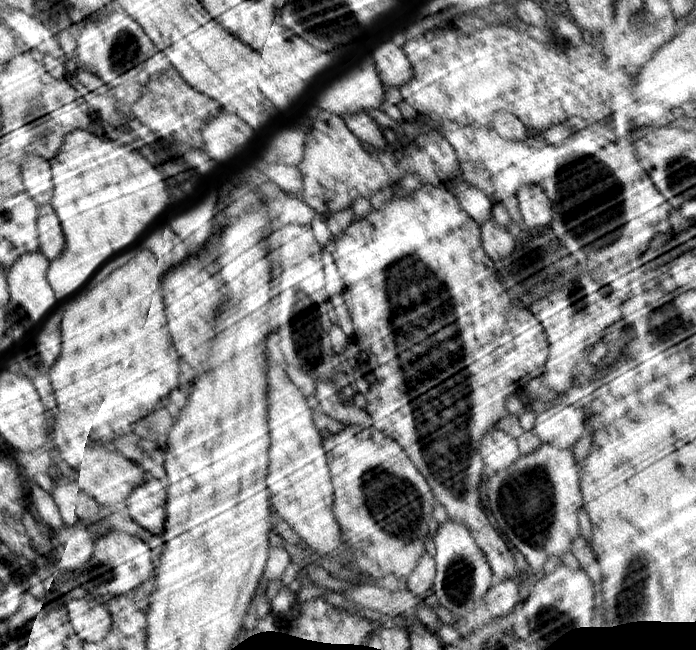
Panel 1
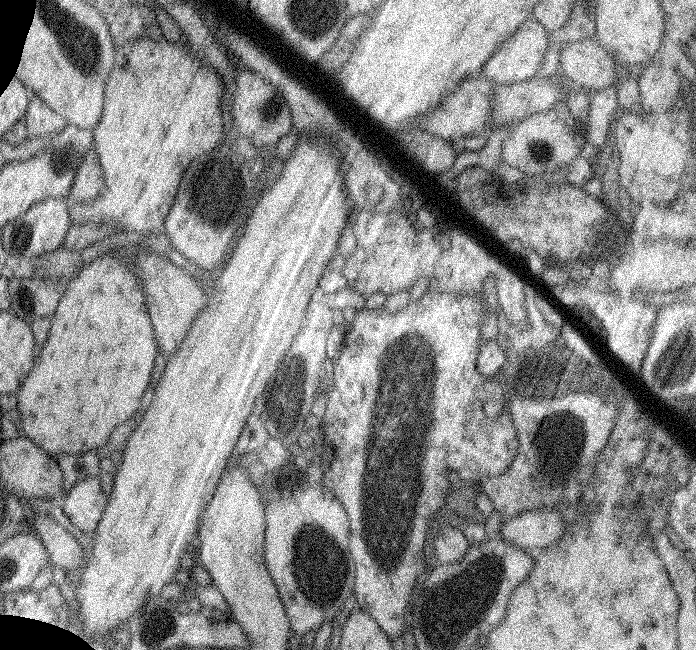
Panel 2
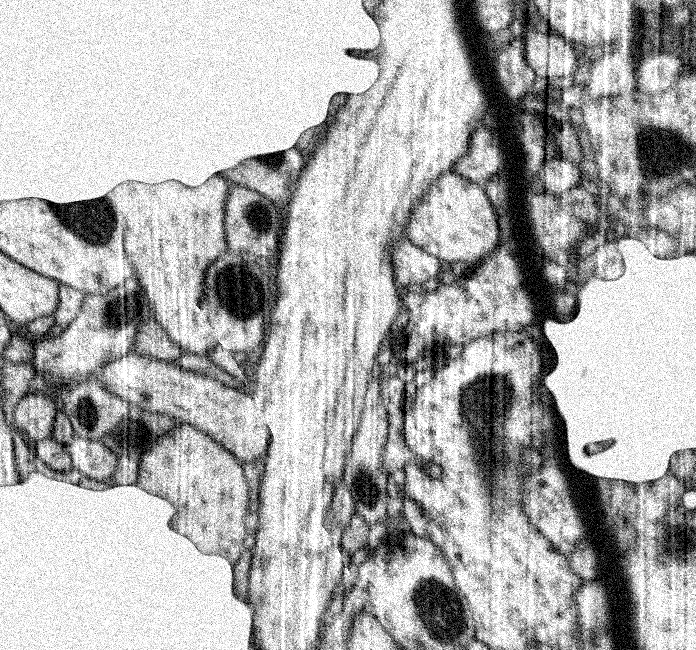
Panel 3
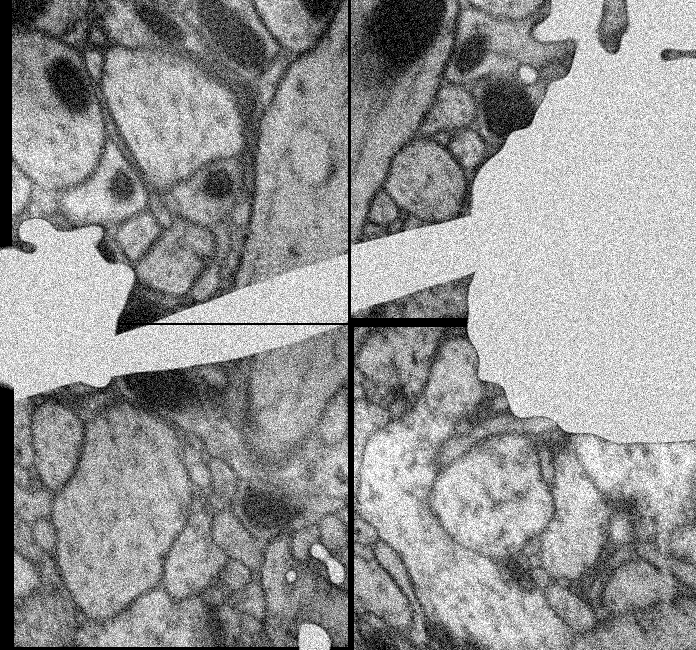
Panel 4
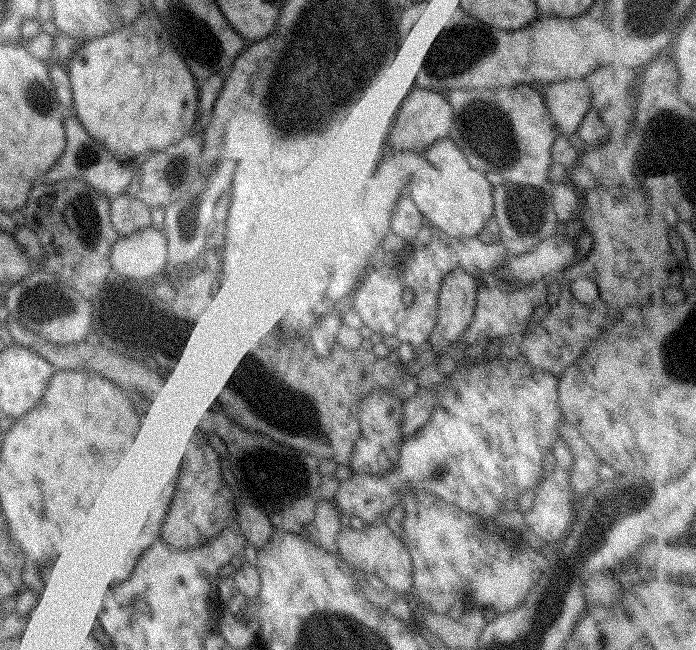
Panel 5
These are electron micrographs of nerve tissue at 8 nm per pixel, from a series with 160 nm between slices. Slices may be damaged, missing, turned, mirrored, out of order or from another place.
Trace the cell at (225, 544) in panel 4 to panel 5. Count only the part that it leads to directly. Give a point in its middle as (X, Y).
(257, 527)

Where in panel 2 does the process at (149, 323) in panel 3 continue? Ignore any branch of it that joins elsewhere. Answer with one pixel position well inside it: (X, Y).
(88, 183)

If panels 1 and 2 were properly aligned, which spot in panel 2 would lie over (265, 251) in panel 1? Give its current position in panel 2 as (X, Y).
(279, 306)

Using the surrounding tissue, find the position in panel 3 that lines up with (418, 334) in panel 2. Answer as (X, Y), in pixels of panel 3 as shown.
(481, 371)

